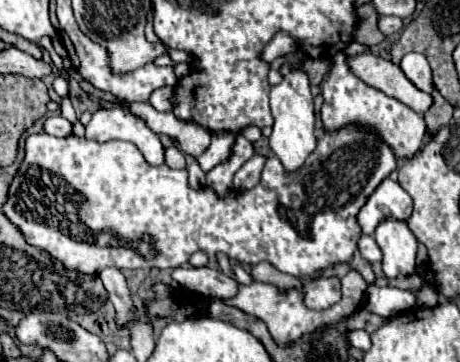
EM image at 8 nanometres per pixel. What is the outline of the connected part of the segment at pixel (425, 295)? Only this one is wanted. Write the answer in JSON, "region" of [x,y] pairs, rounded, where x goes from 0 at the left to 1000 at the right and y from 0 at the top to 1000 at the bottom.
{"region":[[[920,790],[911,807],[907,807],[907,845],[950,845],[950,801],[937,796],[937,790]]]}

